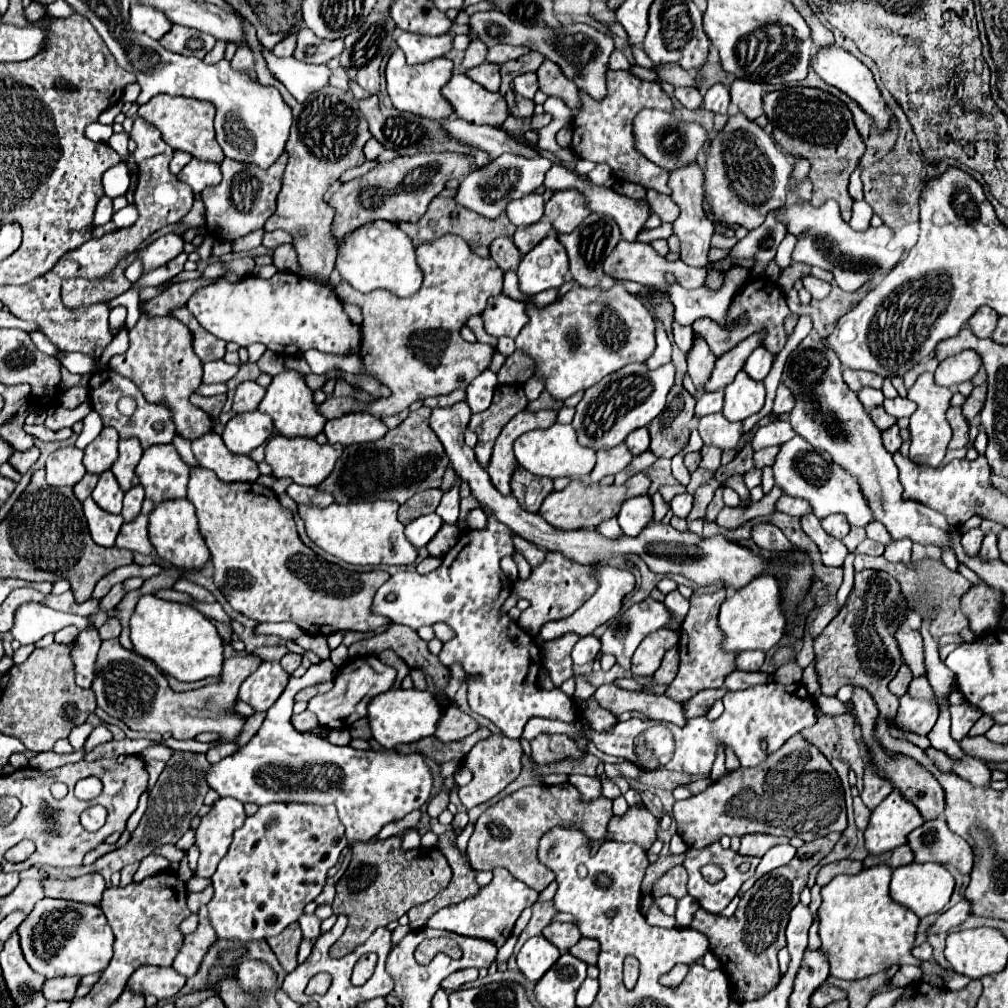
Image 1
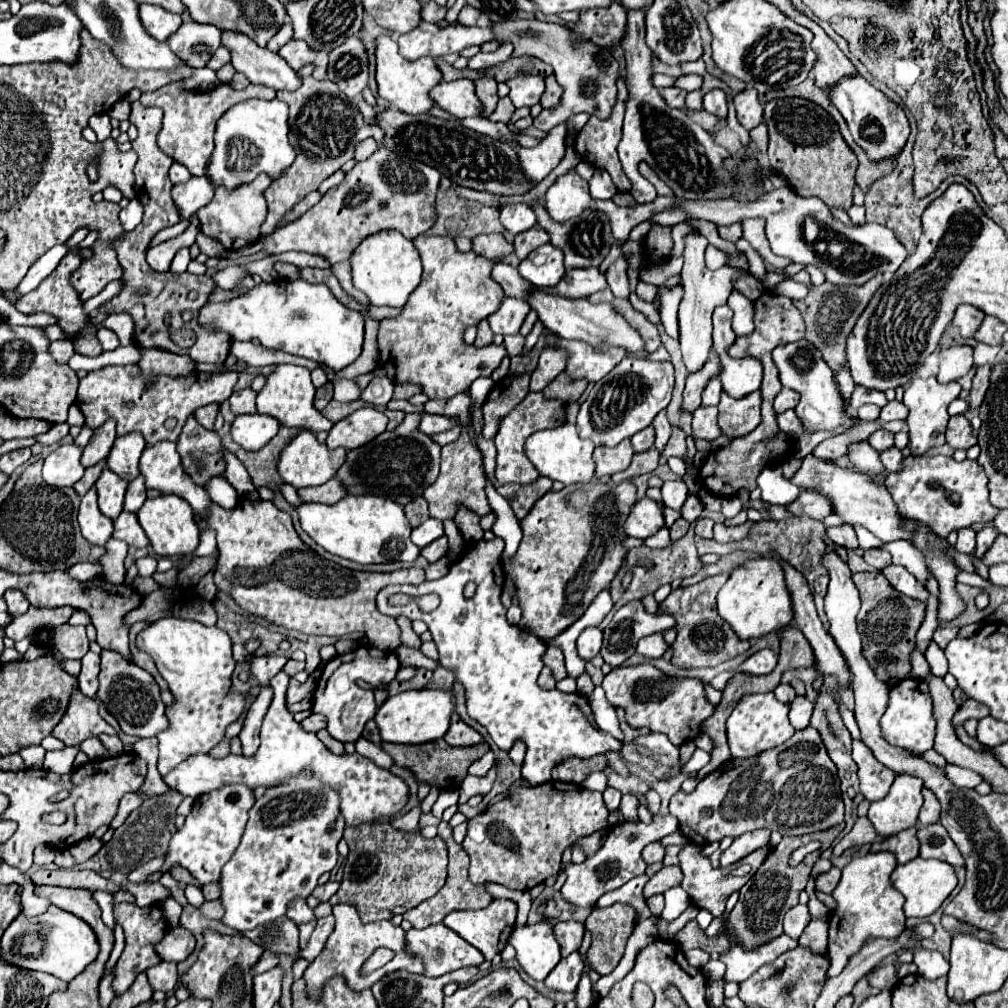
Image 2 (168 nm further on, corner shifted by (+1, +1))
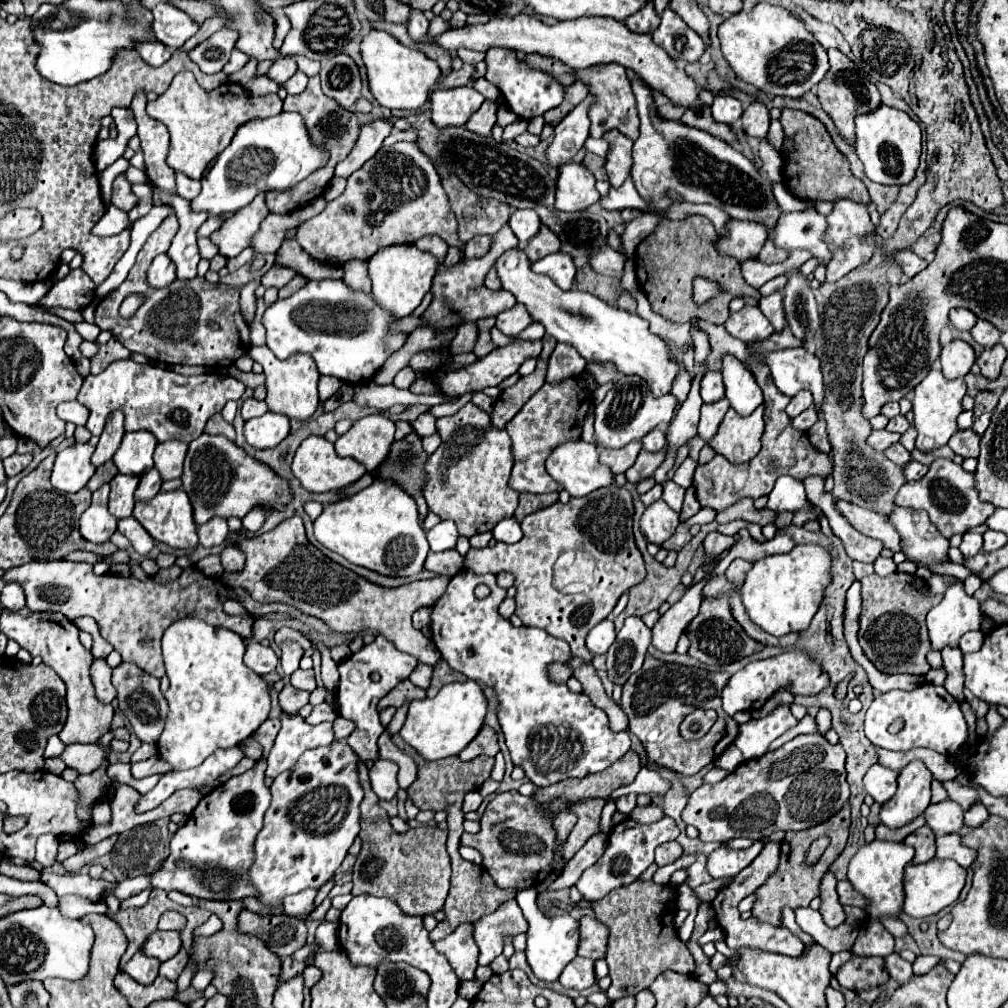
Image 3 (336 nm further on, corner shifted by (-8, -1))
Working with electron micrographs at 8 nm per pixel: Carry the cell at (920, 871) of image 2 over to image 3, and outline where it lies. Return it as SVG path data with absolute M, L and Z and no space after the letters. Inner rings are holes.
M929 860L927 864L909 864L905 868L905 902L903 912L913 918L927 918L951 906L965 886L965 870L953 860Z

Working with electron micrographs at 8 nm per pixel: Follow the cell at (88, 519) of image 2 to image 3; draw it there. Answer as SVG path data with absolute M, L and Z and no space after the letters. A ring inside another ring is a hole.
M103 484L99 490L93 492L93 502L79 520L79 532L89 542L95 544L107 542L111 534L117 530L117 520L107 510L107 498L109 498L109 484Z

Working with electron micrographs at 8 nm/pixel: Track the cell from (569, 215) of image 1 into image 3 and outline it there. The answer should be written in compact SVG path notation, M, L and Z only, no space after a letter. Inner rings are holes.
M567 162L559 168L557 178L557 194L555 208L561 212L579 212L589 208L599 200L599 192L595 188L595 176L577 162Z

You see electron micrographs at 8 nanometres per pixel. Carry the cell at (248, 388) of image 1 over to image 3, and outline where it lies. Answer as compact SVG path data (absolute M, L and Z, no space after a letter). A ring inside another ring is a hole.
M249 398L249 400L245 400L243 406L241 406L241 416L243 416L243 420L251 420L251 418L255 418L255 416L263 416L267 410L269 410L269 408L267 408L265 402L259 402L259 400L255 400L255 398Z

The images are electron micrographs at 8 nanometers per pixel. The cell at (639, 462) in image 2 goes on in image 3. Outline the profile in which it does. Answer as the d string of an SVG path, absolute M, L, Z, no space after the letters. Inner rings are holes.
M641 450L639 456L637 456L637 462L631 466L631 470L625 472L625 476L627 476L629 482L637 484L637 482L643 480L643 478L651 478L651 474L655 472L655 468L657 468L663 460L665 460L665 452L663 452L663 450L659 450L659 452L655 452L655 454L651 454L651 452L647 452L647 450Z

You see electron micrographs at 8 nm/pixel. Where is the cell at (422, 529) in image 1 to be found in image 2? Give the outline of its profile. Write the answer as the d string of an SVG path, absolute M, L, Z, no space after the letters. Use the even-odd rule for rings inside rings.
M428 518L424 524L420 524L418 528L412 530L412 542L414 542L418 548L424 548L424 546L428 546L430 542L434 542L436 538L440 538L442 534L444 534L442 520L438 520L438 518Z

